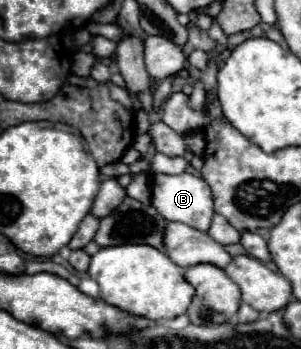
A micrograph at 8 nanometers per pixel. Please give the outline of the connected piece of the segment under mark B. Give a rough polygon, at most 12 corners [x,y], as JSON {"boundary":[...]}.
{"boundary":[[190,172],[152,176],[152,206],[168,222],[210,228],[210,186]]}

